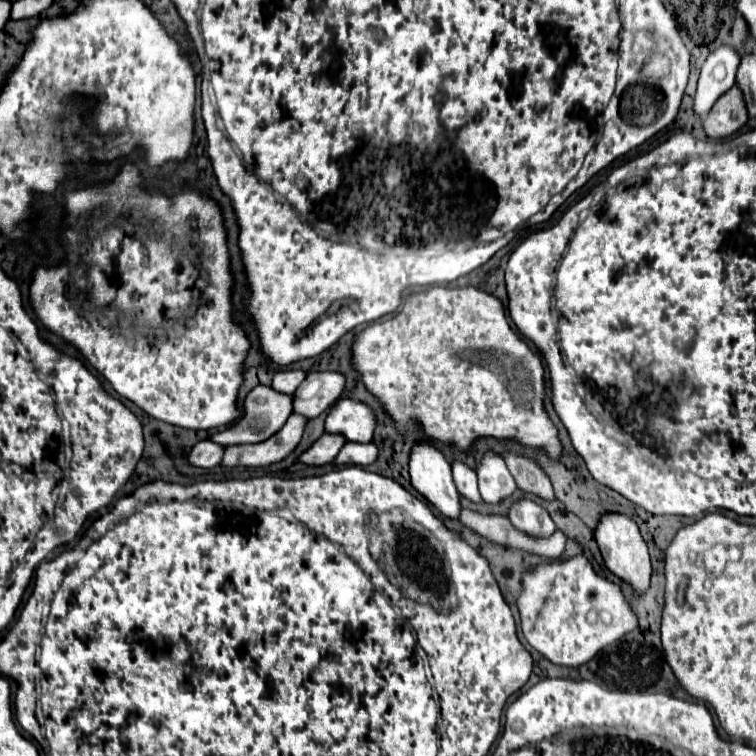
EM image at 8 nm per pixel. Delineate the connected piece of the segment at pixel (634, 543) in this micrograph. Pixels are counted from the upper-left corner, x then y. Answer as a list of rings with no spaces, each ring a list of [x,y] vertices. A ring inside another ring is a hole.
[[[604,513],[596,525],[596,543],[600,547],[602,559],[606,563],[606,567],[618,575],[620,579],[624,579],[626,583],[630,583],[638,593],[644,593],[648,589],[650,583],[650,555],[648,555],[648,547],[640,535],[638,525],[634,525],[634,519],[624,517],[622,513]]]

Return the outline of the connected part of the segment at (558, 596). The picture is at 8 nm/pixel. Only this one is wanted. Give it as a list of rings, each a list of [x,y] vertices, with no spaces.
[[[584,555],[566,561],[546,561],[534,569],[524,569],[520,583],[522,589],[516,605],[520,611],[522,635],[530,647],[554,665],[578,669],[594,659],[602,647],[638,627],[638,615],[624,597],[622,587],[600,577]]]

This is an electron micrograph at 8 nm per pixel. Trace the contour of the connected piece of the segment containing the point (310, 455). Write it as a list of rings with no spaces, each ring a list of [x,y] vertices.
[[[324,433],[308,451],[300,455],[304,465],[326,465],[336,459],[346,439],[340,433]]]

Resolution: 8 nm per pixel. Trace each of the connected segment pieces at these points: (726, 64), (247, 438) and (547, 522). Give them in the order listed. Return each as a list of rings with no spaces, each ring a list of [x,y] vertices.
[[[722,45],[708,55],[698,79],[698,91],[694,99],[694,113],[698,117],[706,117],[716,99],[736,83],[738,65],[740,55],[732,45]]]
[[[258,385],[254,387],[244,401],[244,415],[230,427],[226,427],[224,431],[212,435],[212,441],[228,447],[228,445],[238,445],[238,443],[260,443],[266,441],[268,437],[272,437],[274,433],[278,433],[286,419],[292,415],[294,411],[294,395],[286,395],[286,393],[278,393],[272,387],[266,385]]]
[[[518,499],[510,507],[508,517],[516,529],[526,531],[528,535],[534,535],[534,537],[552,535],[552,531],[556,529],[548,511],[532,499]]]

